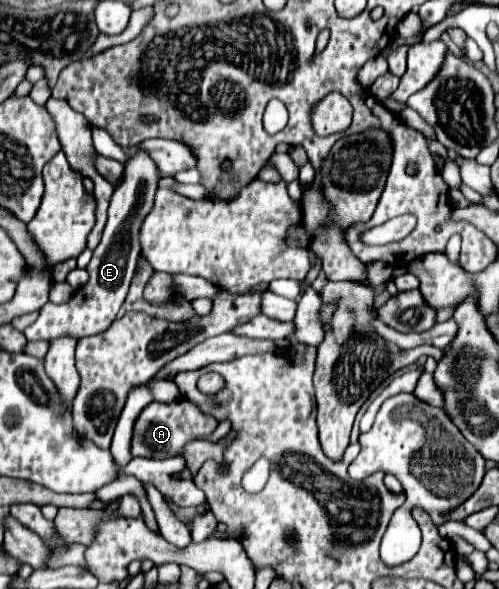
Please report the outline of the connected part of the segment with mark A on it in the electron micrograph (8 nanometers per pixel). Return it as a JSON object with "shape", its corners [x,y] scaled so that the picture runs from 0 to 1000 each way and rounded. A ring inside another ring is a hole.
{"shape":[[[359,677],[351,684],[319,684],[307,681],[271,715],[271,735],[267,735],[267,756],[263,769],[267,776],[307,776],[307,779],[331,779],[351,776],[367,766],[367,756],[375,749],[387,749],[395,742],[411,742],[427,735],[435,725],[435,711],[407,705],[387,684],[375,677]]]}

